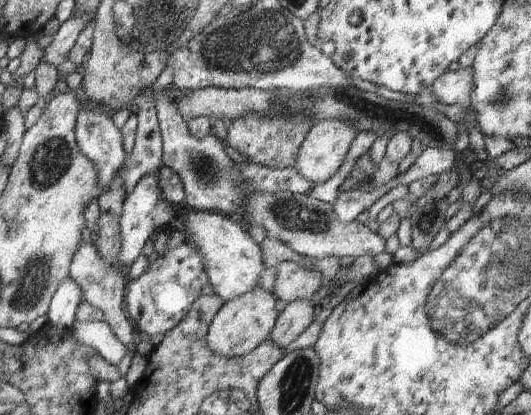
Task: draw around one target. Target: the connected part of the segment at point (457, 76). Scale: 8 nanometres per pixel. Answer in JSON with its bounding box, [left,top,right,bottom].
[432,67,473,108]

